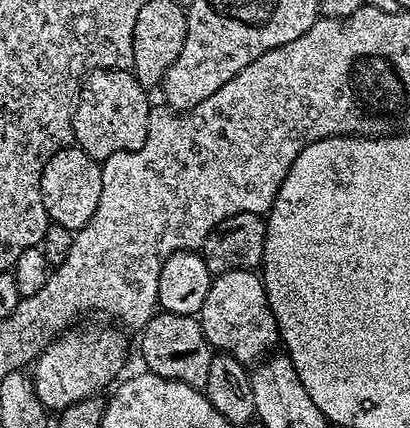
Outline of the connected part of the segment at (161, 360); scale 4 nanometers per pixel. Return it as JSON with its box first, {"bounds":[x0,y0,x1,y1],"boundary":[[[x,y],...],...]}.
{"bounds":[140,311,215,388],"boundary":[[[162,311],[147,321],[146,326],[141,328],[140,335],[142,335],[142,359],[146,362],[145,370],[149,374],[180,381],[189,387],[205,388],[208,381],[208,365],[212,365],[212,357],[215,352],[212,350],[210,342],[204,337],[201,318]]]}

